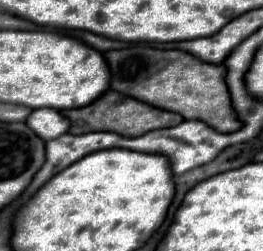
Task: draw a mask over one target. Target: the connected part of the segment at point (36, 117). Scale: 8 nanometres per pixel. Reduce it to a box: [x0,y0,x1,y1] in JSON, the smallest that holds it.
[26,108,68,142]

